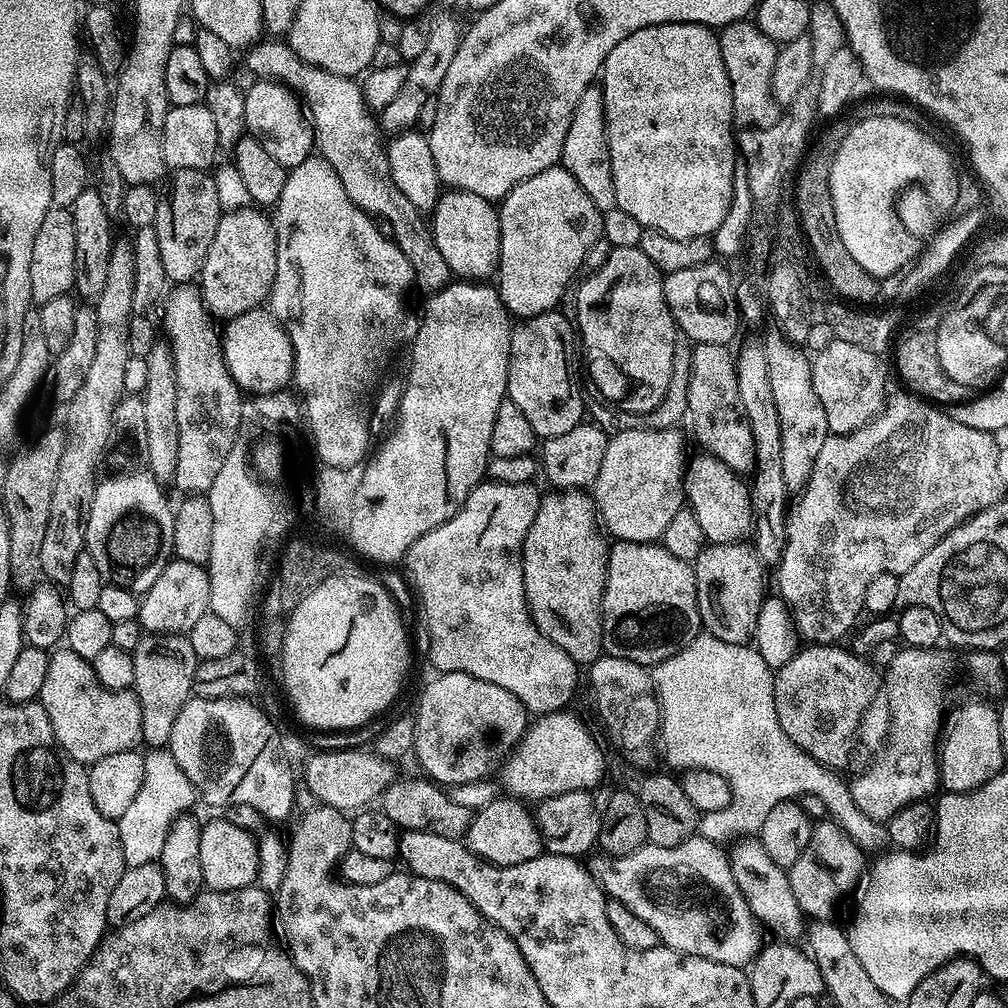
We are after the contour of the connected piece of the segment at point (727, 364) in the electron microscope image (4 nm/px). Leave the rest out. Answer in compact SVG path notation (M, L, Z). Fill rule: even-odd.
M696 344L692 348L692 377L688 387L688 414L692 432L703 451L716 457L731 472L751 473L754 445L748 421L742 418L734 352L726 344Z

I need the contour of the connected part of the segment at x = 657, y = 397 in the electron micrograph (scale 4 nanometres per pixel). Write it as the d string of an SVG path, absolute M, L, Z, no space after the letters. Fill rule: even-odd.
M640 247L613 248L602 262L602 266L594 273L585 275L579 281L576 292L576 316L574 324L578 329L578 340L584 343L588 351L588 376L596 383L601 392L603 403L611 406L617 413L643 414L654 410L664 400L666 390L670 386L670 378L674 370L674 350L678 343L678 329L668 309L664 297L664 276L642 254Z

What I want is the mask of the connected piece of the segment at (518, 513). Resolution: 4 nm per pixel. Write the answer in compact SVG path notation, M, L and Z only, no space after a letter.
M491 482L480 483L471 494L466 498L466 502L459 510L449 518L442 526L422 534L414 542L414 546L408 548L408 555L404 557L403 567L408 567L408 576L412 579L412 584L416 587L416 592L420 595L420 608L424 611L424 620L428 623L428 656L432 659L432 664L436 667L437 673L442 672L461 672L470 674L474 678L482 678L482 682L494 682L494 686L502 686L502 690L510 690L518 702L530 714L543 714L546 712L558 712L569 707L572 695L576 692L576 683L582 680L581 669L550 638L546 638L538 630L538 626L533 622L532 615L528 613L528 603L526 602L526 590L524 589L524 571L522 570L521 551L524 547L524 539L530 530L530 522L534 522L534 514L538 514L538 506L542 499L542 492L536 489L535 483L531 484L494 484Z

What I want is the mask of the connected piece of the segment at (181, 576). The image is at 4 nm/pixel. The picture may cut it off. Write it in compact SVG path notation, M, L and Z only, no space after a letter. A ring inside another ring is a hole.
M173 558L158 574L158 582L150 586L148 592L143 593L139 601L138 623L144 627L145 633L178 632L186 634L210 609L210 578L207 567Z

